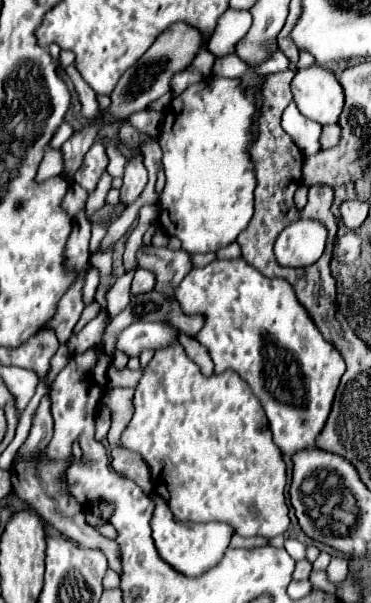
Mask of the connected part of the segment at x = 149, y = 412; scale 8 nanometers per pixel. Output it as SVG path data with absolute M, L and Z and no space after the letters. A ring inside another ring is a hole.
M173 344L169 348L157 350L151 364L143 370L143 378L139 382L139 386L135 388L133 397L134 414L127 428L121 436L121 443L127 449L139 453L149 470L151 470L151 480L153 480L153 490L167 500L169 510L173 512L173 516L177 520L191 520L191 522L227 522L235 528L235 532L239 536L265 536L265 538L273 538L277 534L283 534L289 526L289 516L287 516L287 504L285 504L285 462L281 458L279 448L273 444L271 440L271 430L269 430L269 422L265 418L263 406L261 402L253 396L251 388L239 378L239 374L227 370L223 374L213 374L213 376L203 376L199 366L187 358L185 350L181 348L181 344Z

